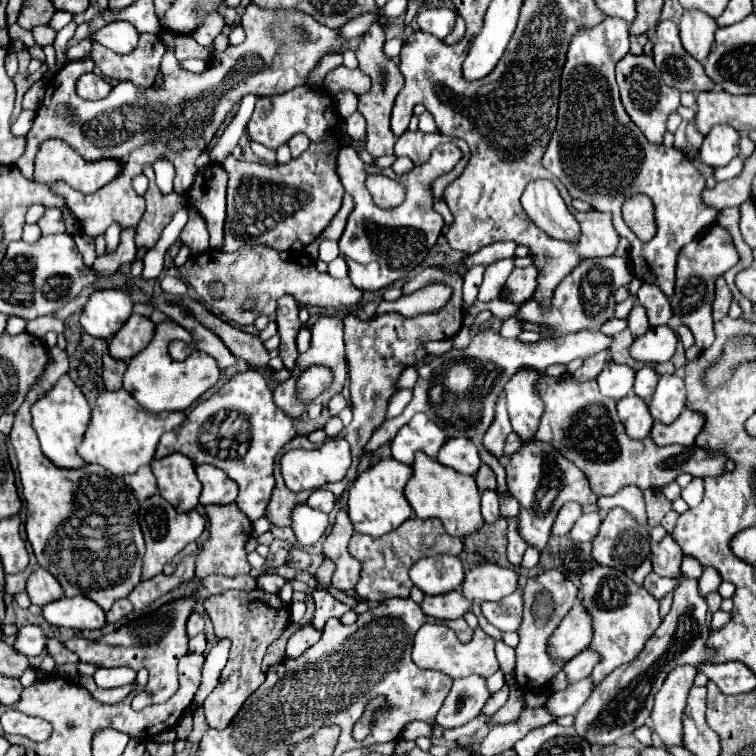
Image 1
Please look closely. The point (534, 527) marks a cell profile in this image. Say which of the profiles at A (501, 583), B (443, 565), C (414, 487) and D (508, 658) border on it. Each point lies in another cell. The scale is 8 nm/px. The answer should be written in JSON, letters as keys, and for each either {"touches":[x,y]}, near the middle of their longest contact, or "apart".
{"A":"apart","B":"apart","C":"apart","D":"apart"}

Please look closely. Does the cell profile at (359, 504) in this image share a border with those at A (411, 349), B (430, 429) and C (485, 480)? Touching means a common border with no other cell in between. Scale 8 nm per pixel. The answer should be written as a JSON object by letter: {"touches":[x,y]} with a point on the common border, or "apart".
{"A":{"touches":[352,482]},"B":{"touches":[401,462]},"C":"apart"}

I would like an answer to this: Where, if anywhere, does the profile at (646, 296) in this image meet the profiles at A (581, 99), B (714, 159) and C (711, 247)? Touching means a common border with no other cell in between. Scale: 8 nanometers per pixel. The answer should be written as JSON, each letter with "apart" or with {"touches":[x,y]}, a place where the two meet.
{"A":{"touches":[658,287]},"B":"apart","C":{"touches":[670,305]}}

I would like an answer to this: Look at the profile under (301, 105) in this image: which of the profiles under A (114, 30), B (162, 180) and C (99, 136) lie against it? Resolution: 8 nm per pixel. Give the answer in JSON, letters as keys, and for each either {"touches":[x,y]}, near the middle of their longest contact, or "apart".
{"A":"apart","B":"apart","C":{"touches":[282,92]}}

